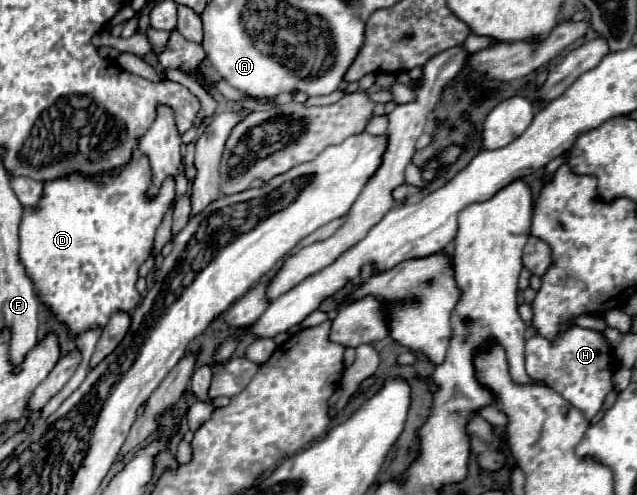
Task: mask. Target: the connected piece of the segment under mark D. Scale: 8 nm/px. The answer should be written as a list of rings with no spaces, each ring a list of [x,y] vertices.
[[[135,153],[131,163],[115,179],[105,179],[105,187],[99,187],[95,181],[71,175],[65,179],[49,181],[43,189],[43,199],[37,205],[37,211],[25,209],[23,221],[19,227],[19,257],[31,275],[35,289],[59,321],[67,323],[73,333],[83,333],[91,327],[107,325],[111,313],[131,311],[141,295],[135,289],[137,269],[149,257],[155,229],[159,227],[167,207],[175,197],[175,181],[167,179],[161,187],[161,193],[155,199],[147,199],[145,191],[151,183],[151,169],[145,157]]]

